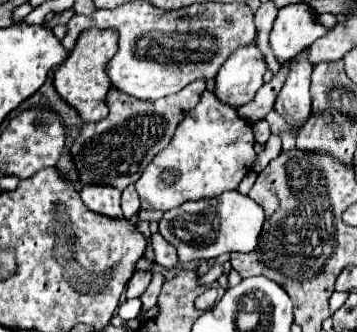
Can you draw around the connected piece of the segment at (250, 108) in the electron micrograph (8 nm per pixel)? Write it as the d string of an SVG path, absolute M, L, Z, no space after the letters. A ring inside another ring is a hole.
M283 66L283 68L279 70L279 74L275 74L273 80L271 80L269 84L265 84L265 86L255 94L255 98L253 98L247 106L241 106L241 108L237 110L239 118L241 118L241 120L251 120L251 124L257 122L257 120L263 120L263 118L273 110L275 98L279 96L279 88L285 84L287 72L289 72L289 68Z

